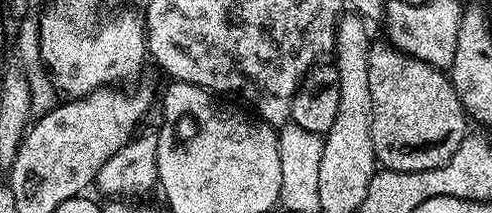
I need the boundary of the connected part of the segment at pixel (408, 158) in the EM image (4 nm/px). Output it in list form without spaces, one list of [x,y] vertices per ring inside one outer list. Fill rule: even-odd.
[[[384,40],[373,41],[368,59],[372,101],[370,136],[377,163],[385,170],[429,170],[446,164],[446,160],[458,152],[462,140],[470,133],[470,119],[464,113],[464,105],[452,86],[451,77],[443,70],[436,70],[430,64],[402,53]]]

